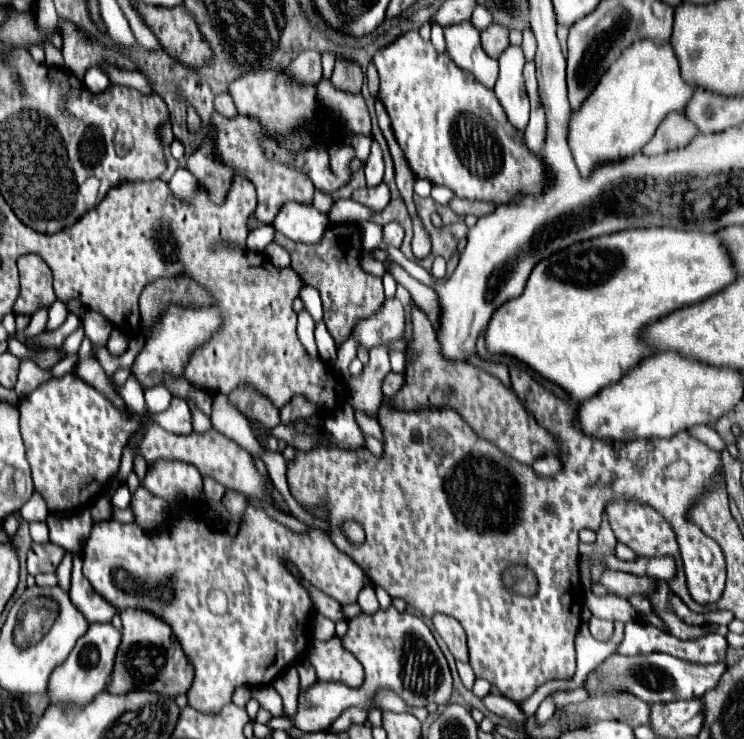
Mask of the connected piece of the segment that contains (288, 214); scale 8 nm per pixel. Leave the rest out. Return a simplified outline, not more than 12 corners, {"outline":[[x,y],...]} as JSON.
{"outline":[[312,204],[280,208],[272,226],[316,244],[330,220]]}

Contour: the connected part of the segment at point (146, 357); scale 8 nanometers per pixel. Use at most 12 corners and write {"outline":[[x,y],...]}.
{"outline":[[168,308],[132,370],[142,386],[182,376],[190,352],[222,320],[210,308]]}

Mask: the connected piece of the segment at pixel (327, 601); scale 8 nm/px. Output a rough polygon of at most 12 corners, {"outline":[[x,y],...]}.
{"outline":[[310,588],[314,606],[326,618],[348,622],[342,604]]}

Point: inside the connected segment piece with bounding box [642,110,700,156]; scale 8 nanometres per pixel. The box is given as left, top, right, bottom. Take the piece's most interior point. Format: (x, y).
(675, 131)

